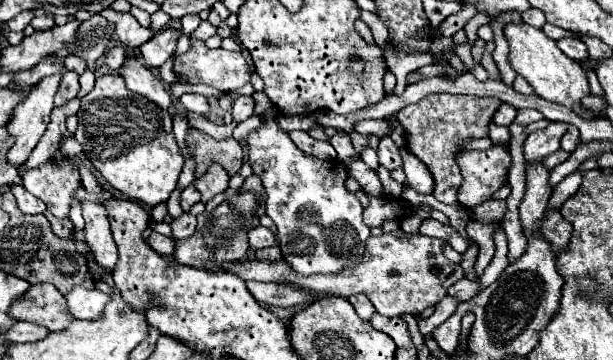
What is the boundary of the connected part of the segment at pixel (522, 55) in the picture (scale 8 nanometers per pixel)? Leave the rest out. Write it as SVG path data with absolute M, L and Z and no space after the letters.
M506 24L504 26L504 36L510 44L510 54L508 54L508 62L510 66L528 82L534 86L536 94L544 100L562 104L570 110L574 110L576 114L580 114L582 118L596 118L592 112L582 110L582 98L590 94L590 86L588 86L588 78L586 72L582 70L580 62L568 58L558 46L556 40L548 38L540 28L534 28L530 24Z

